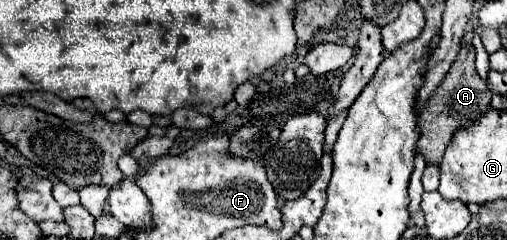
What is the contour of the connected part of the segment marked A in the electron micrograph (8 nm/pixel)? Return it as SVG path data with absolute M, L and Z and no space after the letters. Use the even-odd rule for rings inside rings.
M463 44L457 60L453 62L453 66L449 70L449 74L435 88L435 92L429 96L425 108L421 108L421 112L419 112L421 138L417 142L417 150L425 156L427 162L439 164L447 144L453 138L453 132L457 128L467 126L469 122L477 120L483 112L489 110L489 104L491 104L491 90L487 88L485 80L481 80L475 72L475 46Z

